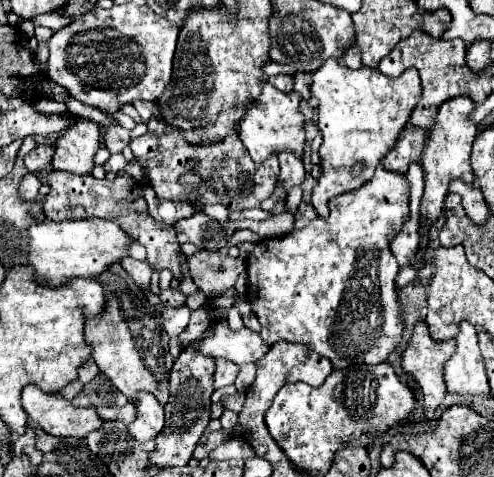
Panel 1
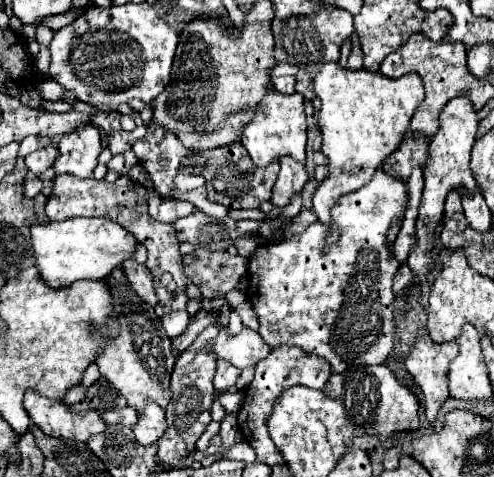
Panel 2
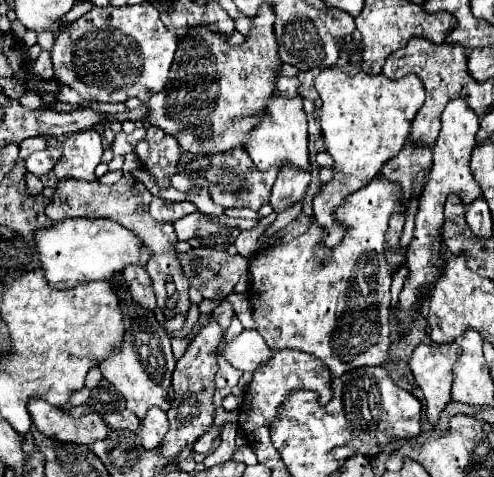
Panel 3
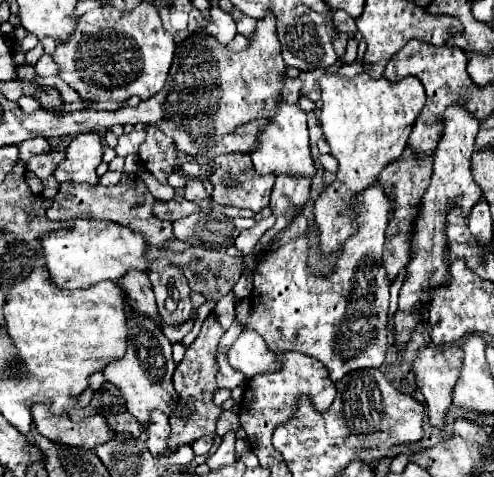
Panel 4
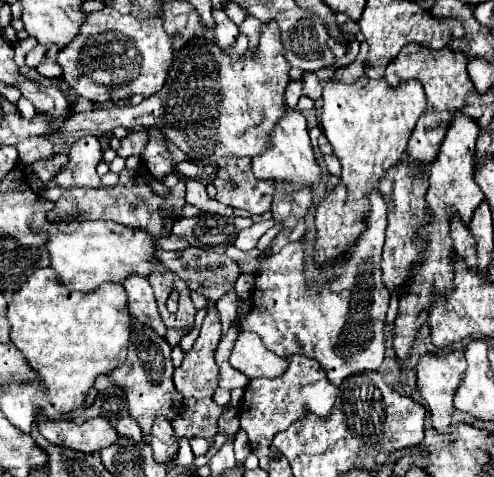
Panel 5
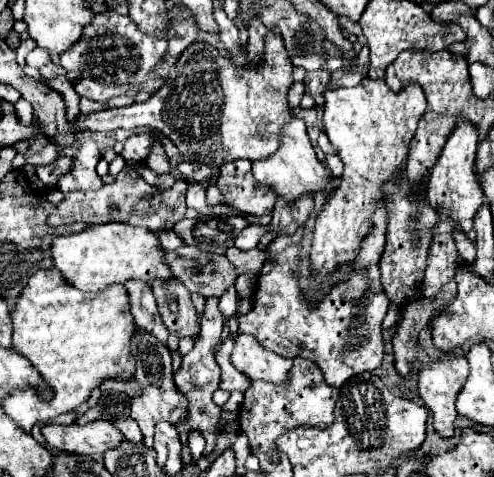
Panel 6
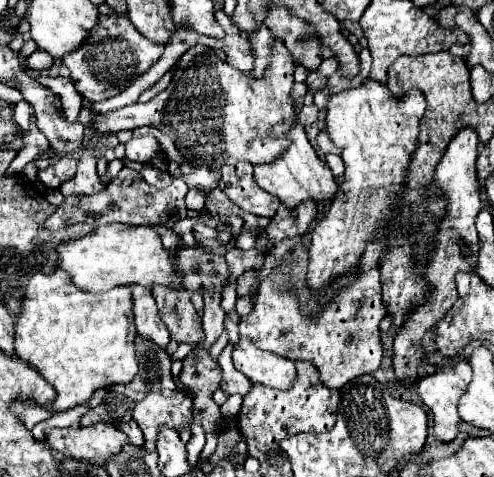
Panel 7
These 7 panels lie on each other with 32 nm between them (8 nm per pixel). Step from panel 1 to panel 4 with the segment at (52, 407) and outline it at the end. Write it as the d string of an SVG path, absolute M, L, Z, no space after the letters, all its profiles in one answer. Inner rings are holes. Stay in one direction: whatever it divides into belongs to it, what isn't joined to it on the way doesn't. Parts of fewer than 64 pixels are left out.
M34 404L32 416L36 430L56 444L90 450L114 438L114 432L110 430L106 418L100 414L94 418L84 418L82 422L72 422L64 416L52 416L44 404Z

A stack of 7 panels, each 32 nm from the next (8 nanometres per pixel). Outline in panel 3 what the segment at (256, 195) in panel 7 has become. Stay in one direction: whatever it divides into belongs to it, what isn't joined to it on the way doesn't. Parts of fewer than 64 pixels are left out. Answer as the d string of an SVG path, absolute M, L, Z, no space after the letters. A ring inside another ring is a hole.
M236 148L230 152L220 152L212 156L212 166L204 172L204 178L210 182L210 198L224 206L224 208L250 208L250 210L260 210L264 204L268 204L270 190L276 180L276 168L270 168L266 172L260 172L254 168L250 156L246 150Z

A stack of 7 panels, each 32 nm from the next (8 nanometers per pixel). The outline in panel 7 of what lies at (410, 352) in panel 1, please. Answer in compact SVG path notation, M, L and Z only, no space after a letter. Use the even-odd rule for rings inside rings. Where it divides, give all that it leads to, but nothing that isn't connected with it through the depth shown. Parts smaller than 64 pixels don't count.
M456 360L454 368L436 368L436 374L422 378L418 384L418 394L432 412L434 434L440 442L448 444L458 436L458 400L468 390L470 380L470 364Z

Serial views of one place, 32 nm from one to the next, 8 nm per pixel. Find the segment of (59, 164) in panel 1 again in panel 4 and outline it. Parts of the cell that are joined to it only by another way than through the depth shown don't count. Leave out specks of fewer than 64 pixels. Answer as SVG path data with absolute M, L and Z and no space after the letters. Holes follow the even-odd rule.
M80 134L66 148L66 160L58 166L54 178L58 184L98 184L96 166L102 162L102 142L98 134Z

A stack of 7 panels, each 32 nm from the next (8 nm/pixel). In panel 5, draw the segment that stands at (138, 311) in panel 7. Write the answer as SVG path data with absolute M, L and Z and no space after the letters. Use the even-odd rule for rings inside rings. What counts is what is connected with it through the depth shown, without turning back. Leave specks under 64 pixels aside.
M130 276L122 282L128 292L128 306L130 314L144 326L150 326L158 336L166 338L166 326L158 314L156 300L152 294L152 286L142 276Z

